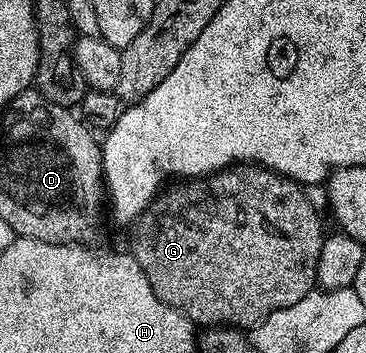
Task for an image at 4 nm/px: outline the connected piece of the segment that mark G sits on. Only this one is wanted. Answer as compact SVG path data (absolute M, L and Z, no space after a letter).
M233 166L225 168L222 172L214 172L210 176L188 178L183 182L176 182L165 187L147 210L134 221L134 227L131 229L133 232L130 254L138 262L138 266L142 266L154 294L158 294L162 302L166 302L171 308L181 312L194 325L227 326L248 330L264 323L268 316L277 315L284 307L294 305L300 298L304 298L309 291L317 287L316 267L326 235L326 229L320 225L320 216L318 209L309 202L307 191L295 180L289 180L287 176L279 176L277 172L271 172L269 168Z

